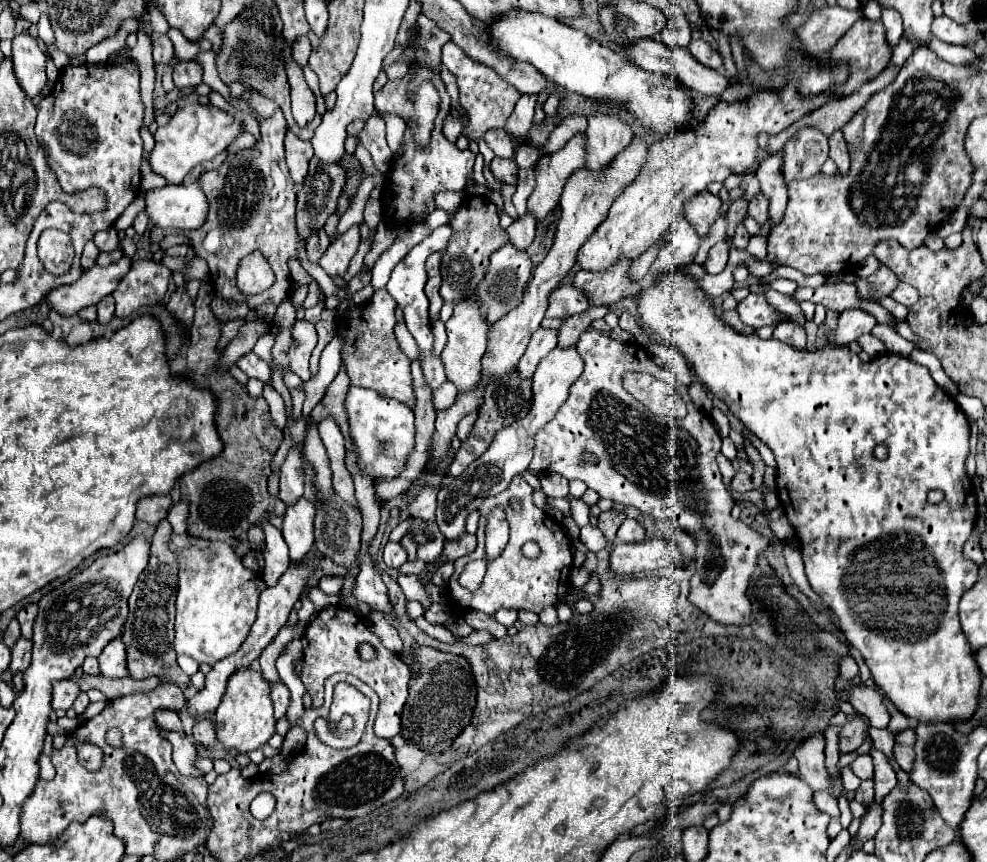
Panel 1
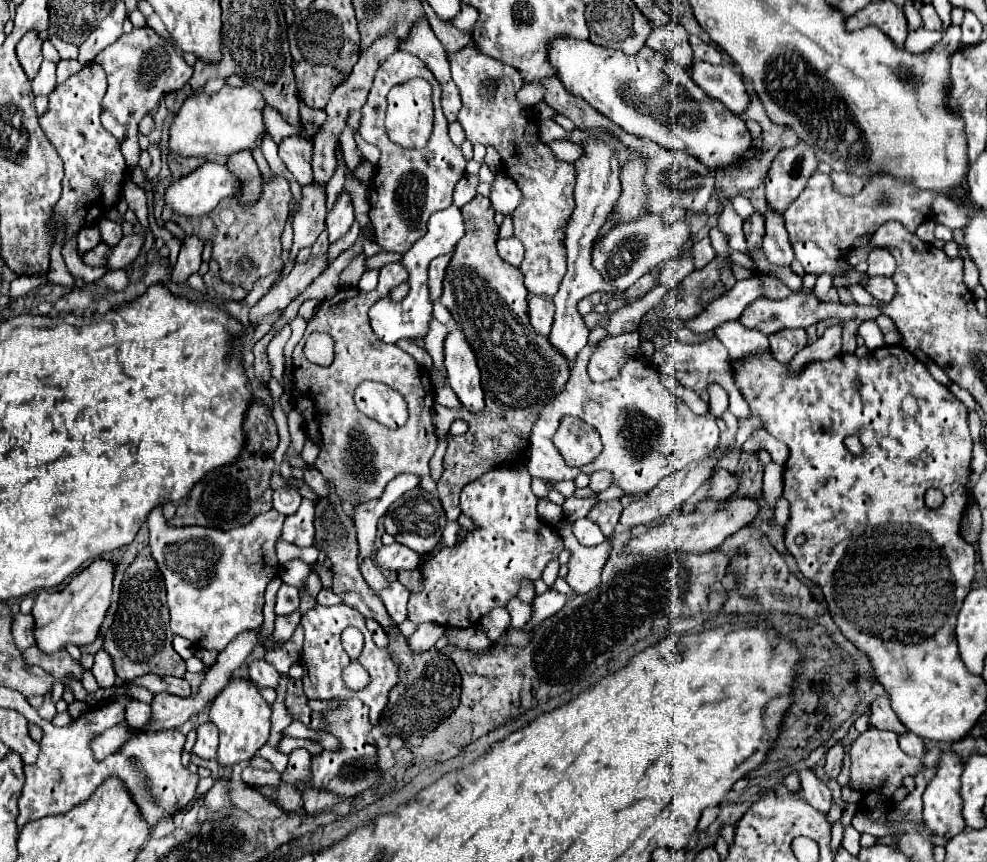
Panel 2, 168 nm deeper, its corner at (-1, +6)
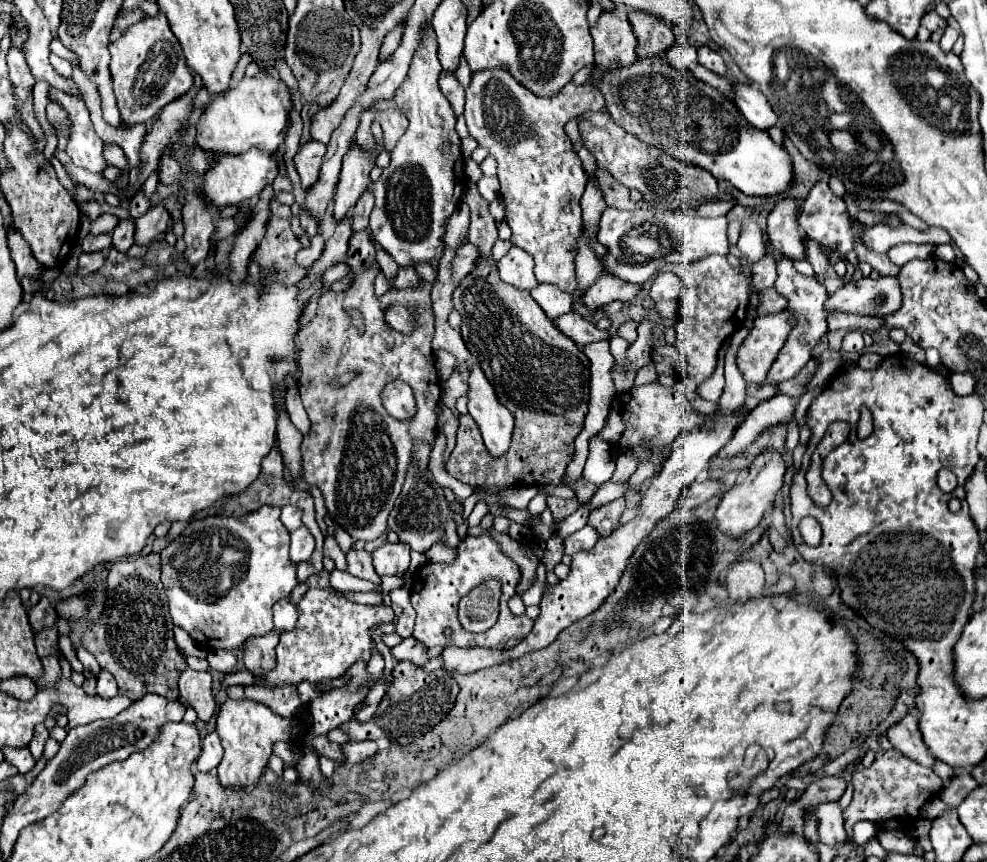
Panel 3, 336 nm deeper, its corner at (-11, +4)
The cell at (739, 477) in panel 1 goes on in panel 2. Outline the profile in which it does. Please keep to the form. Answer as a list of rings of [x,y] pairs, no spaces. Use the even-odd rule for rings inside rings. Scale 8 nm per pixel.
[[[718,468],[712,478],[708,480],[708,494],[706,498],[710,500],[726,500],[730,498],[738,488],[738,478],[734,474],[730,474],[728,470]]]

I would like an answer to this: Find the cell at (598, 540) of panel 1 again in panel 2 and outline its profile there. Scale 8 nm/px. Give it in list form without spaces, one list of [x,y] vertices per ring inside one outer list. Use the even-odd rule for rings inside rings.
[[[582,518],[582,520],[572,522],[572,532],[574,532],[576,540],[578,540],[582,546],[598,546],[600,542],[606,540],[606,538],[602,536],[602,532],[598,530],[598,526],[596,526],[594,522],[590,522],[588,518]]]

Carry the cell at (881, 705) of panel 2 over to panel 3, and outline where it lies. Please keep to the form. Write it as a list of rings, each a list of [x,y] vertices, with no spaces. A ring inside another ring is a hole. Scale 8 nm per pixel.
[[[906,714],[898,724],[890,726],[886,730],[886,736],[894,748],[904,752],[904,756],[912,758],[914,762],[932,768],[934,758],[928,754],[928,748],[922,740],[922,734],[918,730],[918,716],[916,714]]]

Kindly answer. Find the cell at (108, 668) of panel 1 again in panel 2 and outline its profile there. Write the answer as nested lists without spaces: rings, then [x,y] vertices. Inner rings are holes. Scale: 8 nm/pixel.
[[[104,650],[96,652],[96,656],[94,656],[92,674],[94,674],[94,678],[96,678],[96,682],[98,682],[100,688],[112,688],[116,684],[116,674],[114,674],[110,656]]]

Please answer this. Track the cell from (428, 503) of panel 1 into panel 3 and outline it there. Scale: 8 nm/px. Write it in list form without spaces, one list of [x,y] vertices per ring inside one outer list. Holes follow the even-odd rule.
[[[377,263],[370,264],[368,272],[358,272],[354,276],[352,286],[346,292],[328,292],[320,298],[320,306],[316,312],[316,318],[304,326],[296,338],[300,344],[300,370],[302,376],[298,380],[300,396],[304,402],[304,408],[308,412],[308,418],[312,422],[312,430],[308,436],[304,436],[302,442],[302,472],[304,480],[308,484],[316,484],[326,500],[328,514],[336,524],[340,524],[352,538],[356,540],[376,540],[386,532],[386,520],[388,514],[394,506],[394,500],[398,498],[402,486],[404,486],[404,476],[408,468],[412,466],[412,444],[414,440],[422,440],[430,448],[434,446],[434,438],[438,434],[438,424],[436,424],[436,406],[440,404],[440,378],[436,372],[434,355],[430,342],[434,338],[434,326],[432,326],[432,310],[430,310],[430,290],[432,284],[422,280],[420,286],[408,286],[404,290],[392,288],[390,294],[376,296],[372,280],[381,271]],[[388,304],[412,304],[420,306],[418,312],[418,322],[422,322],[410,336],[404,336],[390,326],[382,322],[382,308]],[[348,306],[358,310],[364,318],[364,332],[360,332],[354,324],[352,318],[348,316]],[[342,328],[342,330],[340,330]],[[320,346],[326,348],[326,354],[320,356],[318,350]],[[346,372],[354,372],[354,378],[348,384],[340,384],[340,376]],[[390,380],[402,380],[414,390],[414,398],[418,404],[418,412],[412,420],[408,422],[398,422],[388,416],[380,402],[380,392],[386,382]]]

